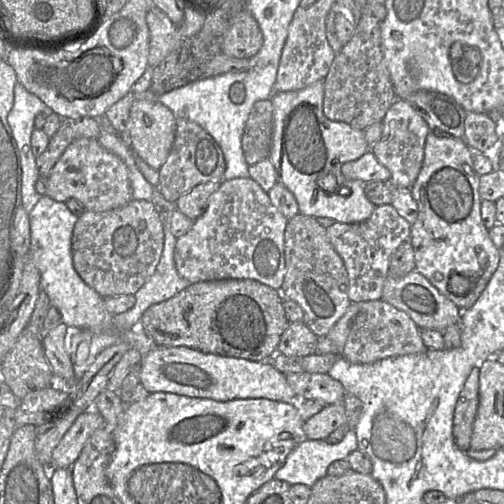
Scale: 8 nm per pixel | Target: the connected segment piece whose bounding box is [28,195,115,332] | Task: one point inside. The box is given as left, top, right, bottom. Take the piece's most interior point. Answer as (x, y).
(51, 222)

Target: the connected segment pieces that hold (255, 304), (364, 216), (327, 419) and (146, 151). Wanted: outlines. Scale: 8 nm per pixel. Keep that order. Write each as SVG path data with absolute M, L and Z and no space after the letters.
M224 279L192 283L172 298L150 306L139 326L159 346L188 347L203 353L261 362L278 352L281 336L289 323L279 290L252 279Z
M321 79L300 90L273 92L270 98L273 105L273 136L269 158L276 169L278 181L295 196L300 214L314 218L330 218L336 223L361 223L370 218L376 206L365 194L366 183L347 179L341 169L343 164L362 157L372 146L365 139L365 131L355 129L342 121L330 120L325 116L324 90L325 82Z
M343 402L325 406L304 422L304 435L309 440L326 440L338 427L347 424Z
M138 97L130 109L127 141L136 157L142 158L155 170L161 168L173 146L177 117L162 103L147 97Z

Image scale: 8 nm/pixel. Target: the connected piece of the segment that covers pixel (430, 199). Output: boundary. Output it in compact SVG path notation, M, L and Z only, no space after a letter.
M430 130L424 162L411 188L418 204L418 216L410 236L415 270L462 311L478 300L496 271L501 255L501 249L493 244L482 221L480 175L475 171L473 154L465 139Z

